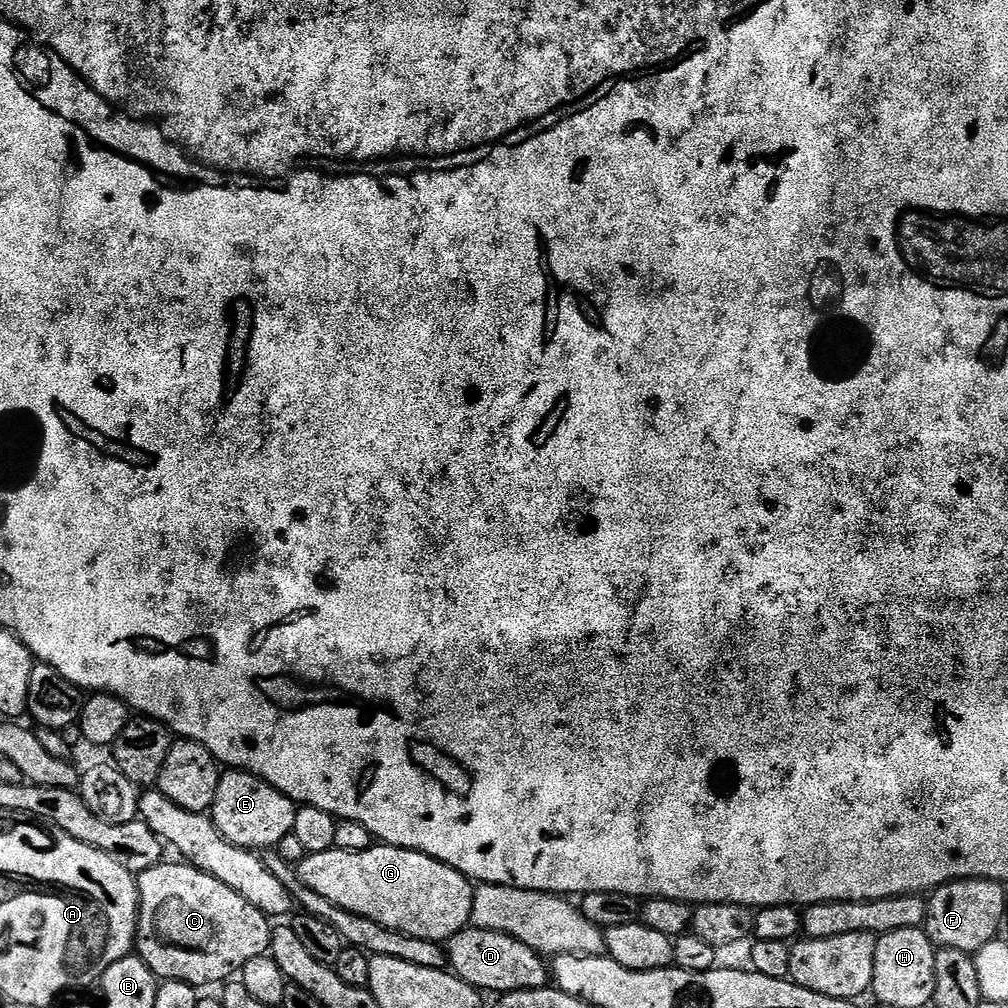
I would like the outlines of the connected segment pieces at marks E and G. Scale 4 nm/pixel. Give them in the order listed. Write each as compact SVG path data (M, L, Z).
M228 770L221 775L210 815L212 823L236 848L272 850L279 846L282 838L292 835L297 807L296 801L278 791L273 784L267 784L261 776Z
M383 842L361 852L334 847L325 852L305 855L304 859L295 865L294 871L301 883L328 899L334 906L372 919L391 931L426 939L432 943L447 942L454 934L469 927L472 918L473 881L433 856L411 852L408 848L393 848Z

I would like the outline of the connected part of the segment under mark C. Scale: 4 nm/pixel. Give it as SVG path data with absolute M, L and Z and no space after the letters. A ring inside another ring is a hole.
M168 863L155 864L138 876L143 911L152 912L153 918L156 919L156 940L141 939L138 944L138 955L161 981L181 980L193 986L216 984L219 980L226 979L235 968L236 971L243 969L246 962L269 951L274 928L269 917L265 916L258 906L248 902L242 894L230 890L226 882L206 874L193 864Z

